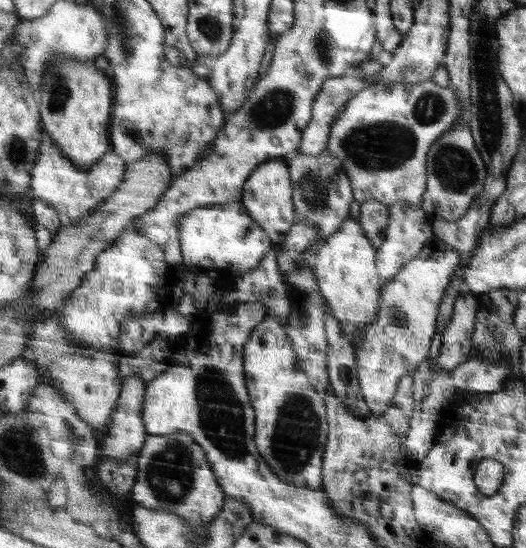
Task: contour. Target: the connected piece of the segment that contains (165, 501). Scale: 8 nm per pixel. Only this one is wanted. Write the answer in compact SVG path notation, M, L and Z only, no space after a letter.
M184 430L173 434L148 435L139 453L137 468L136 483L129 494L133 505L140 503L151 510L178 514L194 528L206 528L225 505L225 492L218 484L206 452Z

